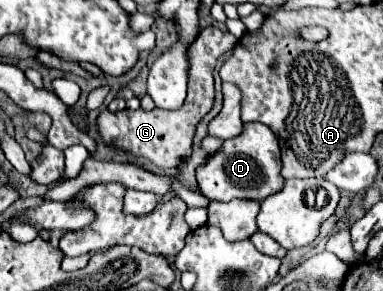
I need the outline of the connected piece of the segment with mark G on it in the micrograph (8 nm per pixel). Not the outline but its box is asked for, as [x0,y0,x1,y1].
[98,27,236,169]

